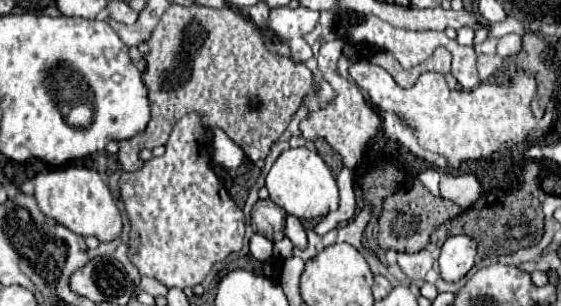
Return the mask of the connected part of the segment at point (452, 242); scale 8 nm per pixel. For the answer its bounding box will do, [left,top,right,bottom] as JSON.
[439,236,477,282]

